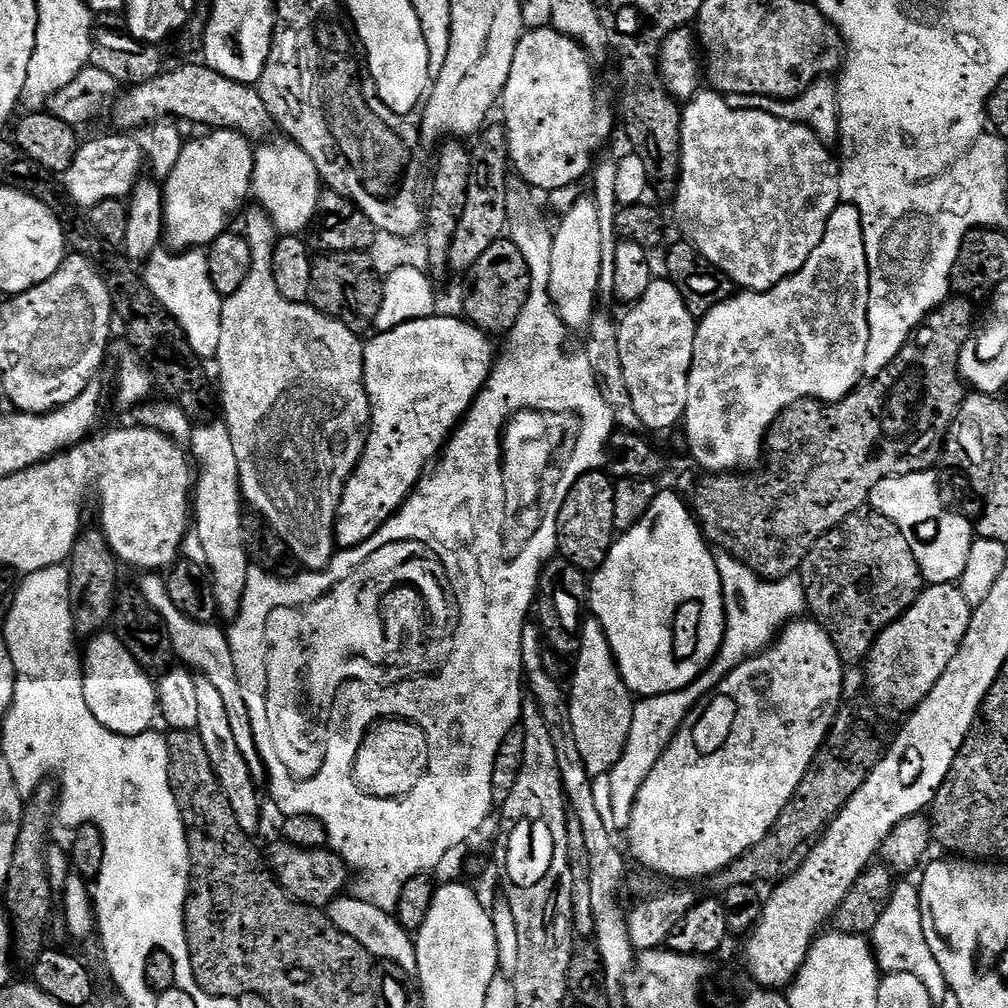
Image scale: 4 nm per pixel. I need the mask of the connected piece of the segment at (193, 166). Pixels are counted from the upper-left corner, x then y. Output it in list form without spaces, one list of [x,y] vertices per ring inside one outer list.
[[[212,130],[201,140],[185,143],[181,158],[173,174],[166,181],[164,197],[164,231],[166,244],[173,253],[189,249],[207,249],[229,227],[228,220],[236,216],[236,211],[252,196],[252,175],[256,154],[253,145],[242,134]]]

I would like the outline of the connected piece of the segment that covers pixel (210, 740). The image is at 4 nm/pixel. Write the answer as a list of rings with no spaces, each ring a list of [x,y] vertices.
[[[197,675],[196,685],[198,690],[194,694],[198,697],[198,726],[195,731],[200,733],[206,754],[210,754],[210,766],[214,766],[214,774],[226,798],[230,798],[230,807],[234,809],[234,818],[238,818],[238,826],[242,826],[246,833],[256,834],[260,828],[260,796],[256,793],[258,784],[252,779],[246,758],[242,758],[242,750],[238,750],[234,726],[230,726],[230,714],[226,714],[226,702],[210,678]]]

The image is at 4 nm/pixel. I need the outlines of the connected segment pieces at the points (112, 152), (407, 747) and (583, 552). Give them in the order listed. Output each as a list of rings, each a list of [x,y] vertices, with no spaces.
[[[116,134],[120,136],[100,136],[97,140],[81,143],[80,149],[76,152],[74,162],[63,177],[64,184],[68,187],[68,196],[83,210],[91,210],[98,206],[98,202],[107,200],[124,200],[131,197],[133,188],[136,187],[136,181],[141,179],[142,172],[140,167],[146,164],[146,155],[144,145],[140,140],[136,141],[132,134]]]
[[[384,719],[365,734],[354,762],[356,785],[367,796],[399,800],[407,796],[423,778],[428,766],[427,734],[410,720]]]
[[[607,471],[588,472],[566,494],[562,510],[558,514],[556,542],[558,552],[563,559],[578,566],[585,574],[597,572],[606,562],[608,551],[612,549],[618,533],[614,526],[614,490],[613,477]]]

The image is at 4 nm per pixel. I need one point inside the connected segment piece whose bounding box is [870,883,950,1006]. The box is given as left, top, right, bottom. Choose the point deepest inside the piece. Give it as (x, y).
(899, 942)

